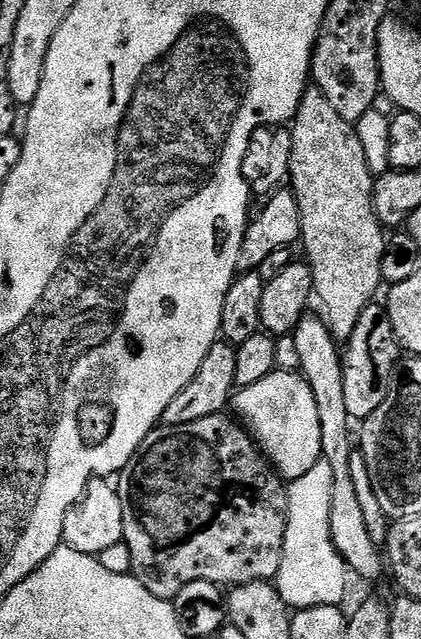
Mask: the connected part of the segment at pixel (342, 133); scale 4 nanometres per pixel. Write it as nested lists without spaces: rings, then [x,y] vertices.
[[[309,85],[305,90],[290,129],[293,152],[287,177],[290,179],[292,194],[298,200],[303,257],[312,270],[314,298],[318,306],[320,302],[324,309],[322,317],[332,339],[337,344],[347,344],[354,328],[358,328],[358,316],[362,316],[362,312],[366,312],[366,308],[377,301],[376,293],[384,282],[382,252],[386,230],[380,225],[374,210],[374,176],[370,172],[370,164],[366,164],[366,152],[362,152],[362,140],[358,140],[355,125],[338,116],[338,111],[326,101],[326,96],[322,96],[316,85]]]

